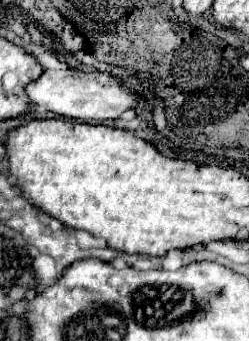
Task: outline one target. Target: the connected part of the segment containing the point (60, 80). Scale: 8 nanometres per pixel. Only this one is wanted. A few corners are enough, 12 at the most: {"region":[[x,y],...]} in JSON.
{"region":[[46,69],[24,87],[30,107],[118,119],[136,105],[108,73]]}

